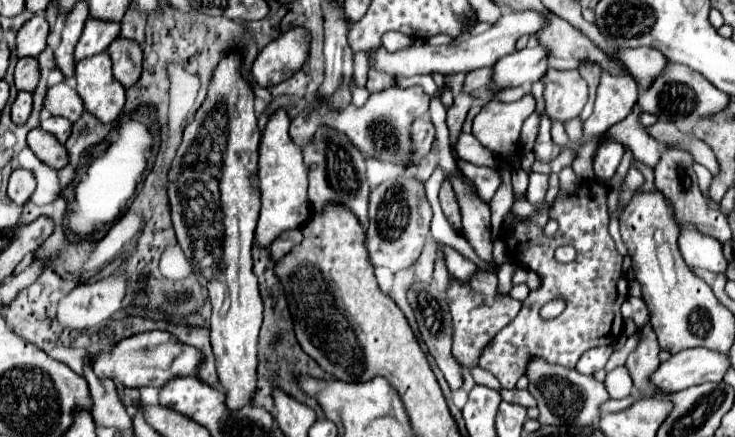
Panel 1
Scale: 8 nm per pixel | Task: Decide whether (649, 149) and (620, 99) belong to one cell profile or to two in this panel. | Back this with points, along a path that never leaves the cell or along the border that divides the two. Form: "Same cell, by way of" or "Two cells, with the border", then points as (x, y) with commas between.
Two cells, with the border (608, 132), (616, 123), (621, 123), (622, 121), (624, 121), (624, 119), (626, 119), (626, 117), (629, 117), (633, 113), (634, 107), (638, 105)

